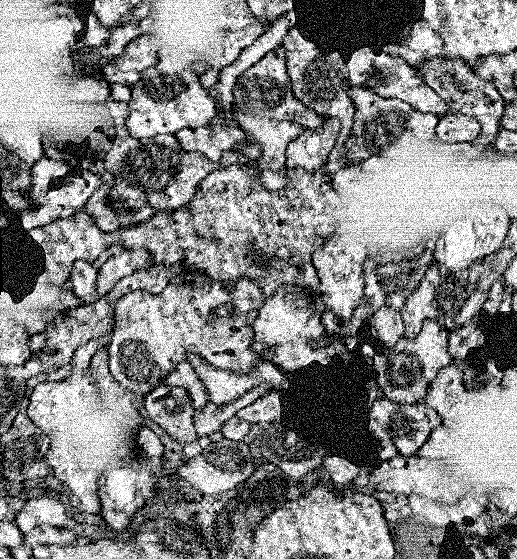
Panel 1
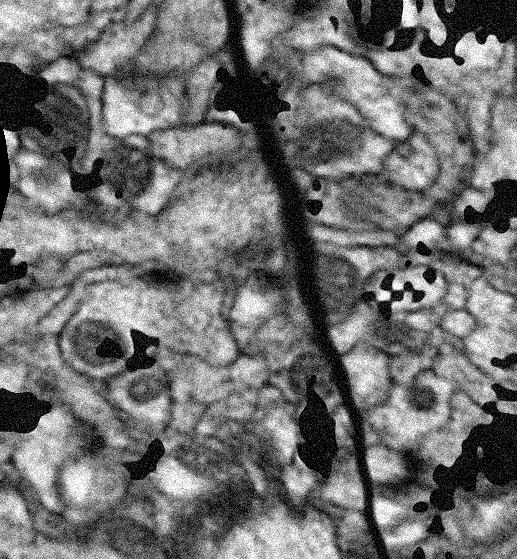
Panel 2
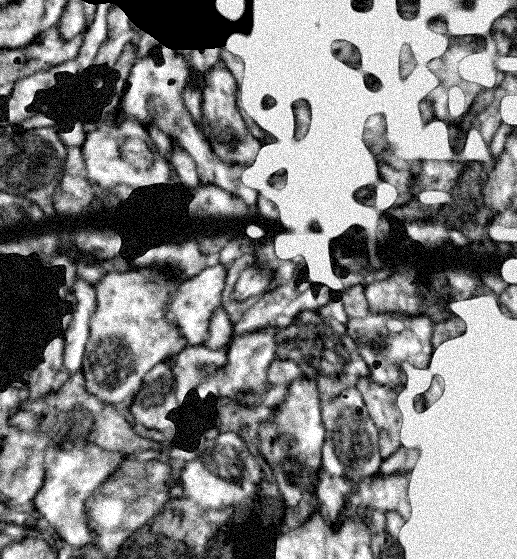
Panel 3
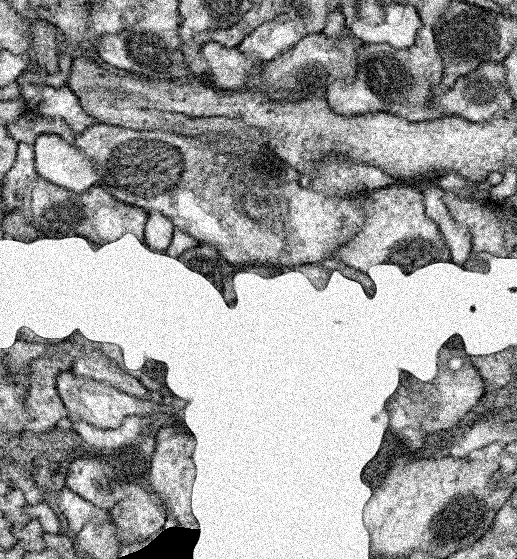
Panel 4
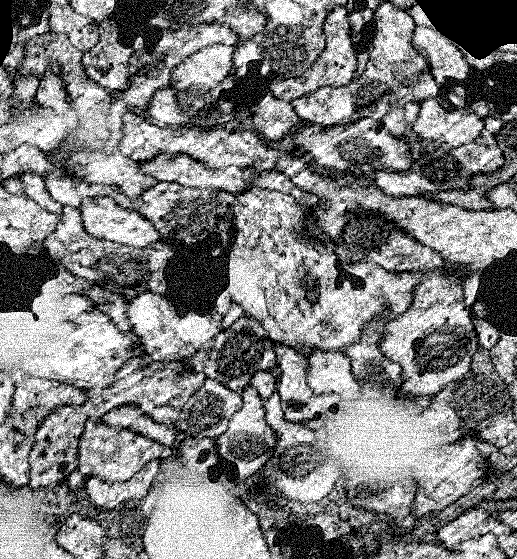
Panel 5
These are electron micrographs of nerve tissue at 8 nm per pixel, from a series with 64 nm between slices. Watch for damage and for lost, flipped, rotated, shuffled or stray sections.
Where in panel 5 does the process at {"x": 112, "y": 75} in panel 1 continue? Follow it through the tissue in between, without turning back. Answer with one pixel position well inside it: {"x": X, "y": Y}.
{"x": 448, "y": 68}

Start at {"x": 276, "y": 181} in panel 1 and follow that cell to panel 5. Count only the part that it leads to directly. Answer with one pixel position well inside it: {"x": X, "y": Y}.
{"x": 396, "y": 70}

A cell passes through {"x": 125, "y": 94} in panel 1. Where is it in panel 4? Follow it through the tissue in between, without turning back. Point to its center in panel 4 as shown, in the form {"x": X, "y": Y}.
{"x": 435, "y": 1}

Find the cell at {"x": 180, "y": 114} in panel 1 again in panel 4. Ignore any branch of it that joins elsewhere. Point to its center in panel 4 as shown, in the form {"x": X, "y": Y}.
{"x": 401, "y": 21}

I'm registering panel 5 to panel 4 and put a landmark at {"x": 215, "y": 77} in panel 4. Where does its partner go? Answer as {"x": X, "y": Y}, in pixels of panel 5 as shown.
{"x": 266, "y": 126}

